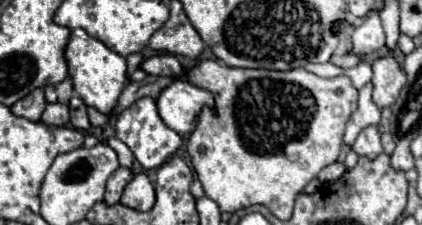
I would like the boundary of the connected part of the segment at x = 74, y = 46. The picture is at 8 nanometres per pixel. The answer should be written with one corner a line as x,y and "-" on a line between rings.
74,28
66,46
66,62
68,74
74,80
74,90
80,94
80,98
102,114
112,114
126,84
126,58
110,50
102,40
90,36
86,30

